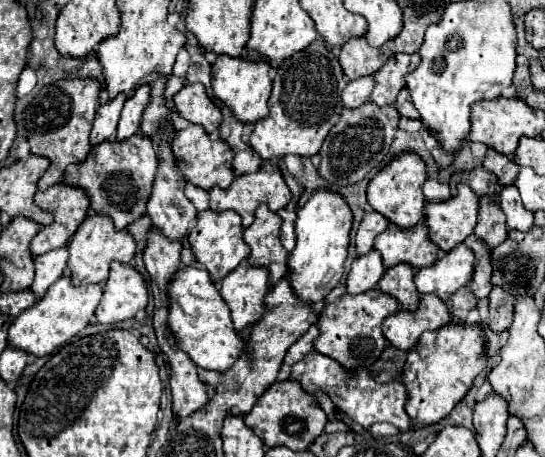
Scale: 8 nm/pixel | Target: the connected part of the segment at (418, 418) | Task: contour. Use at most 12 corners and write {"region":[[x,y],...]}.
{"region":[[425,331],[399,377],[413,429],[433,425],[485,369],[483,331]]}

